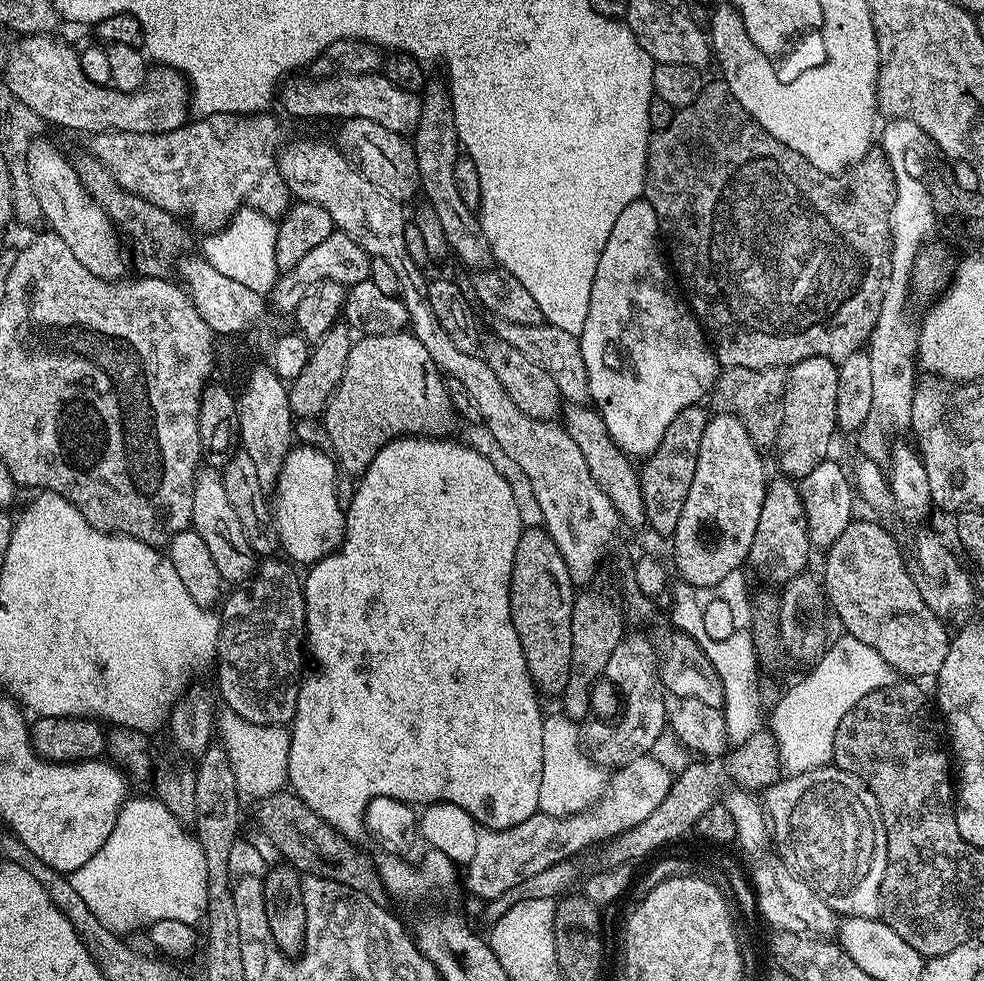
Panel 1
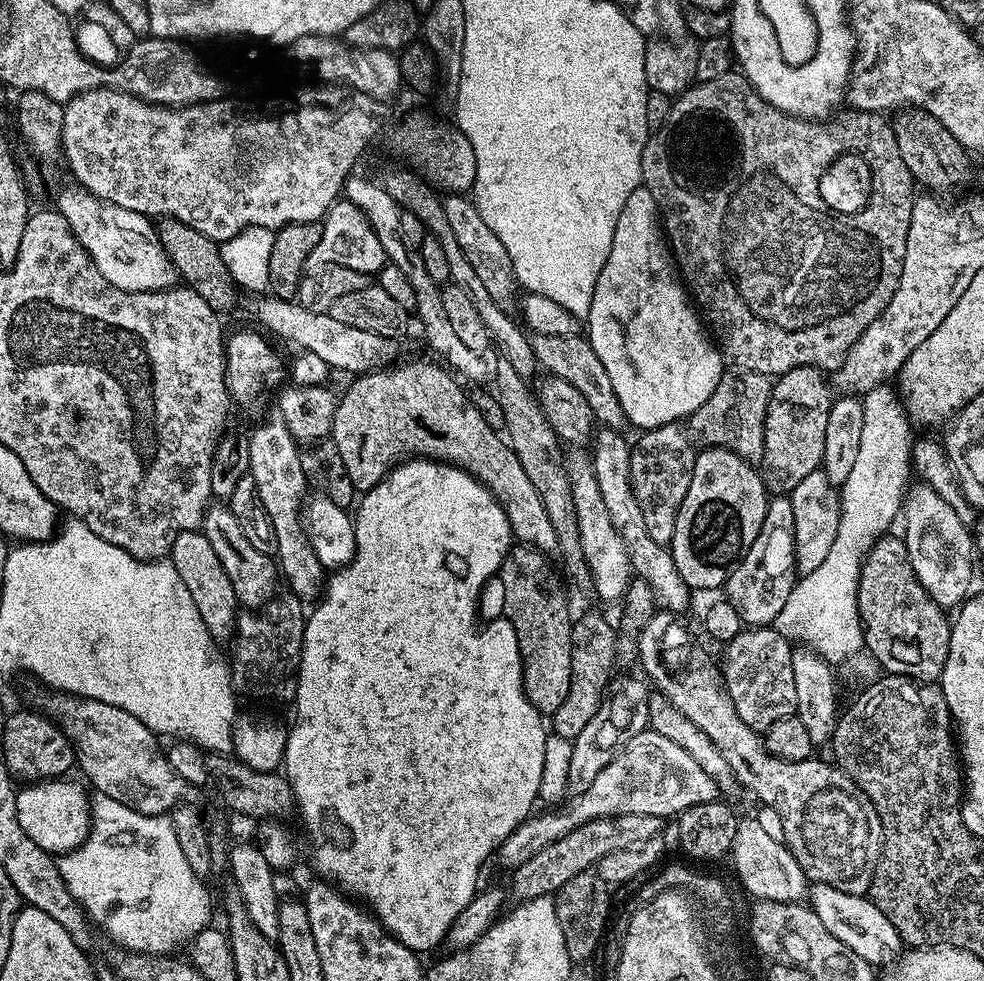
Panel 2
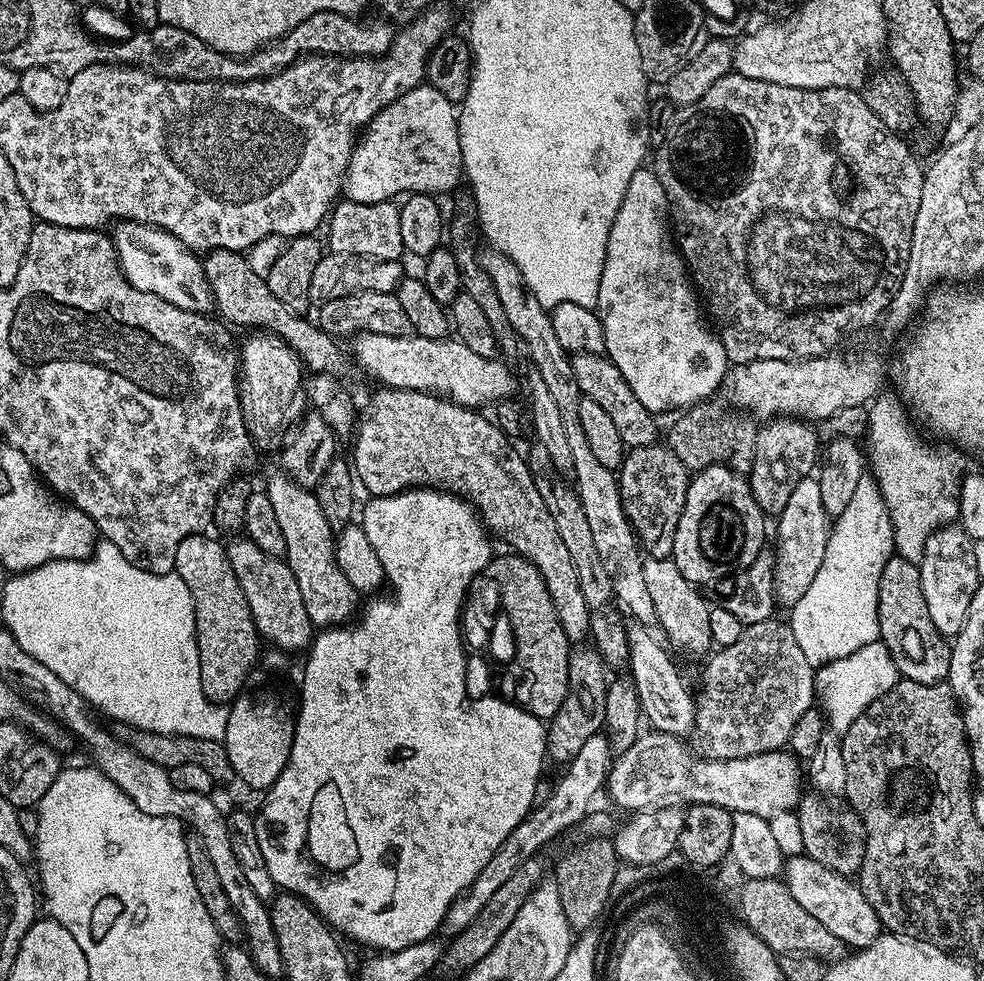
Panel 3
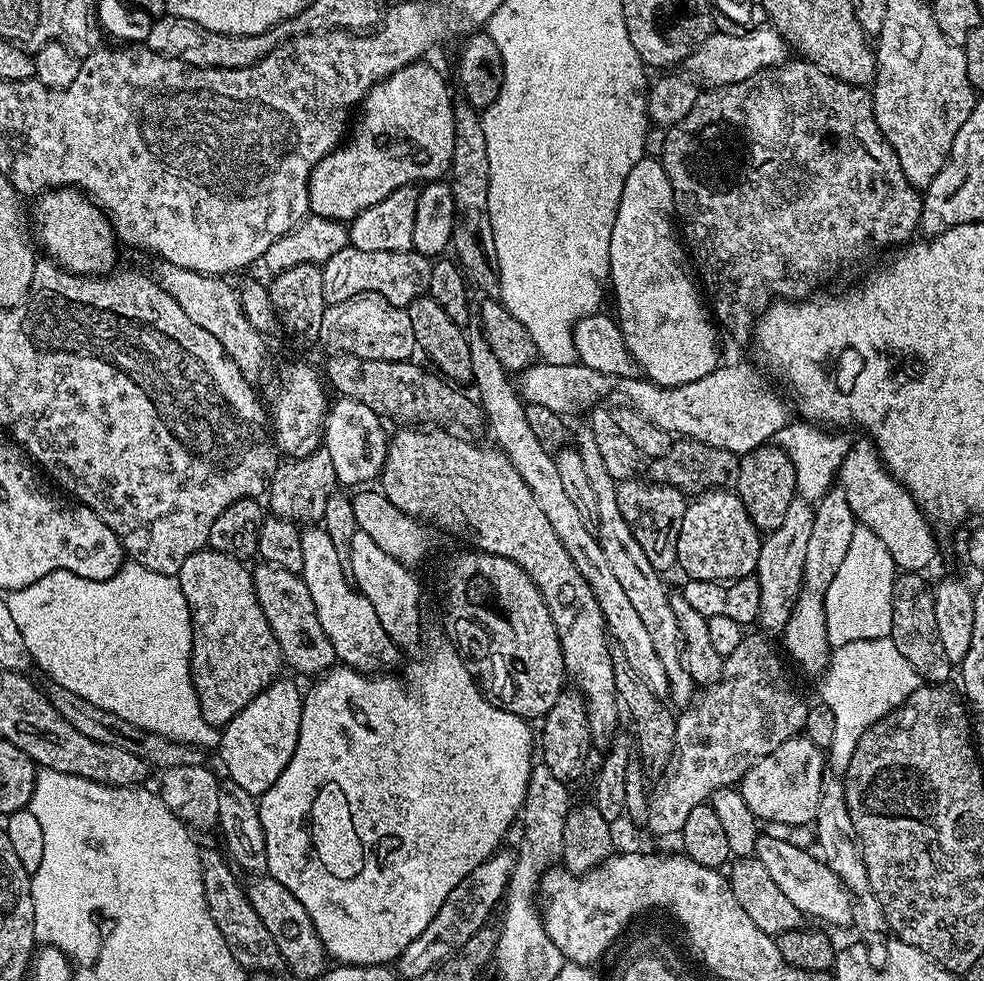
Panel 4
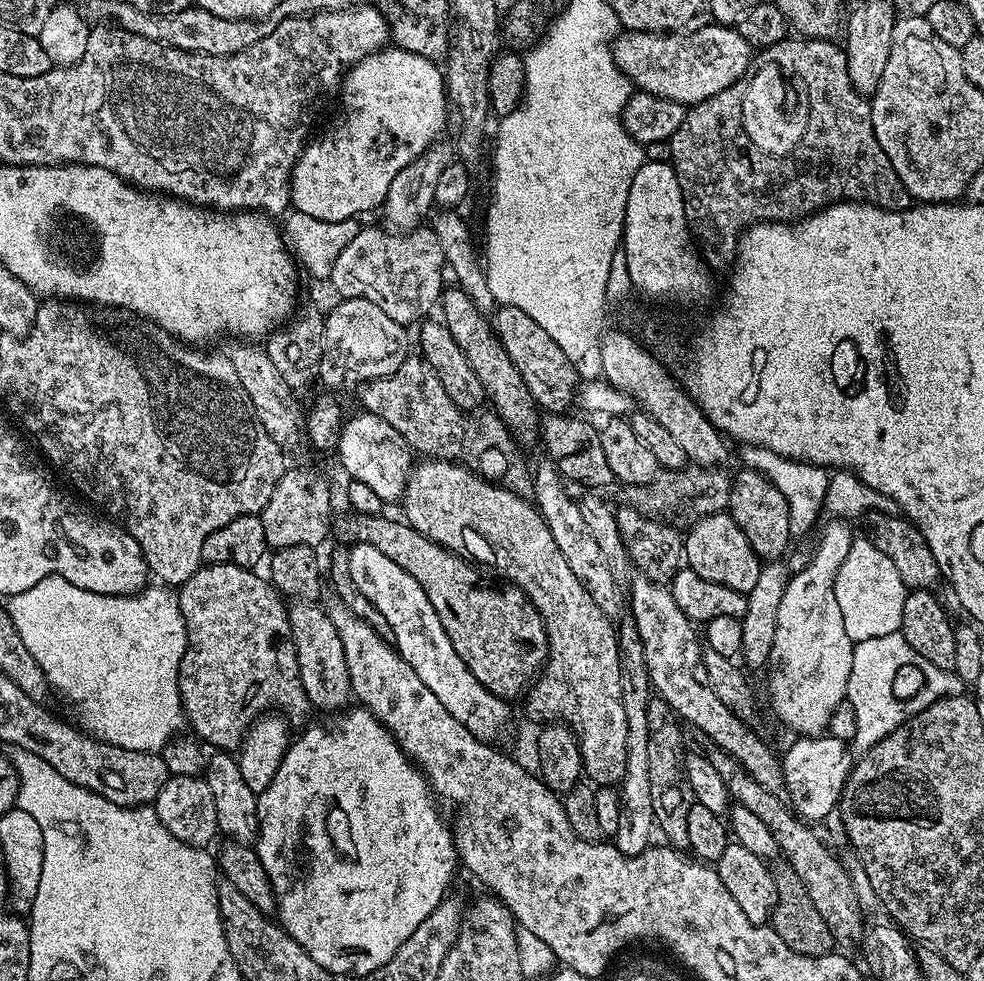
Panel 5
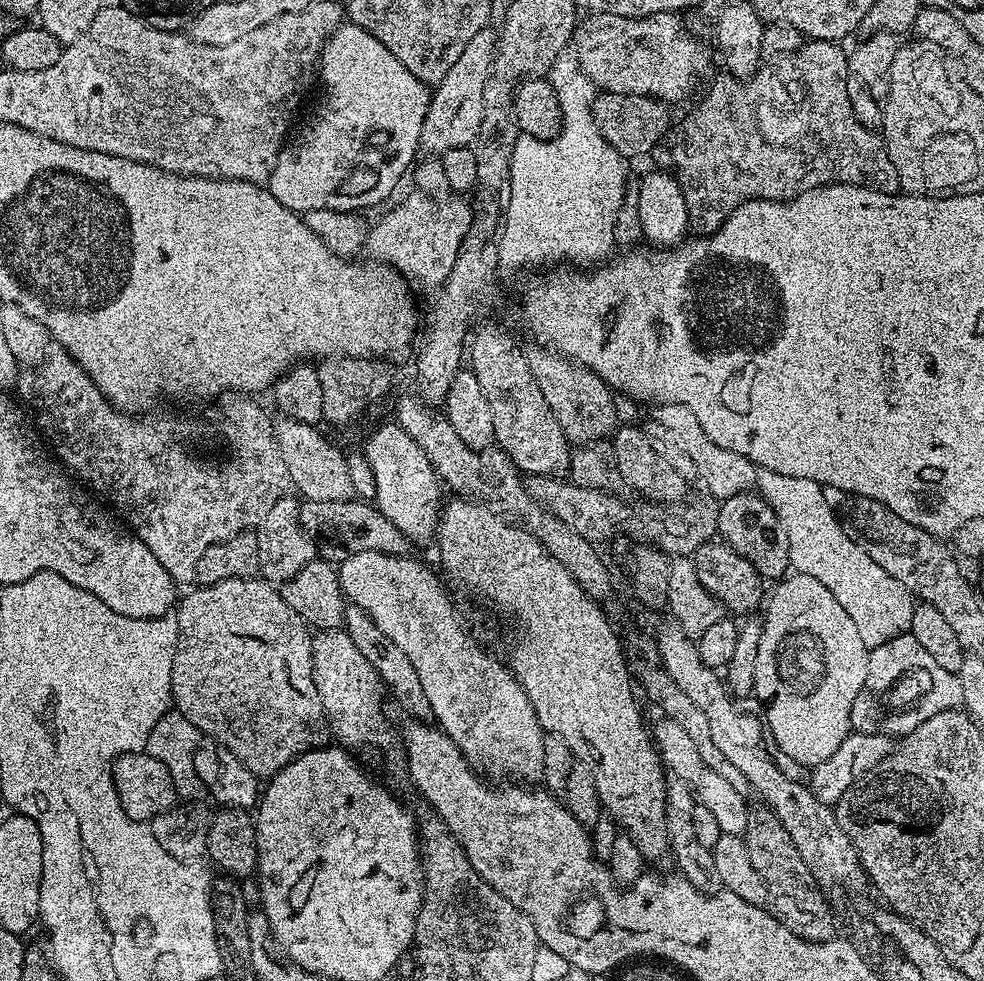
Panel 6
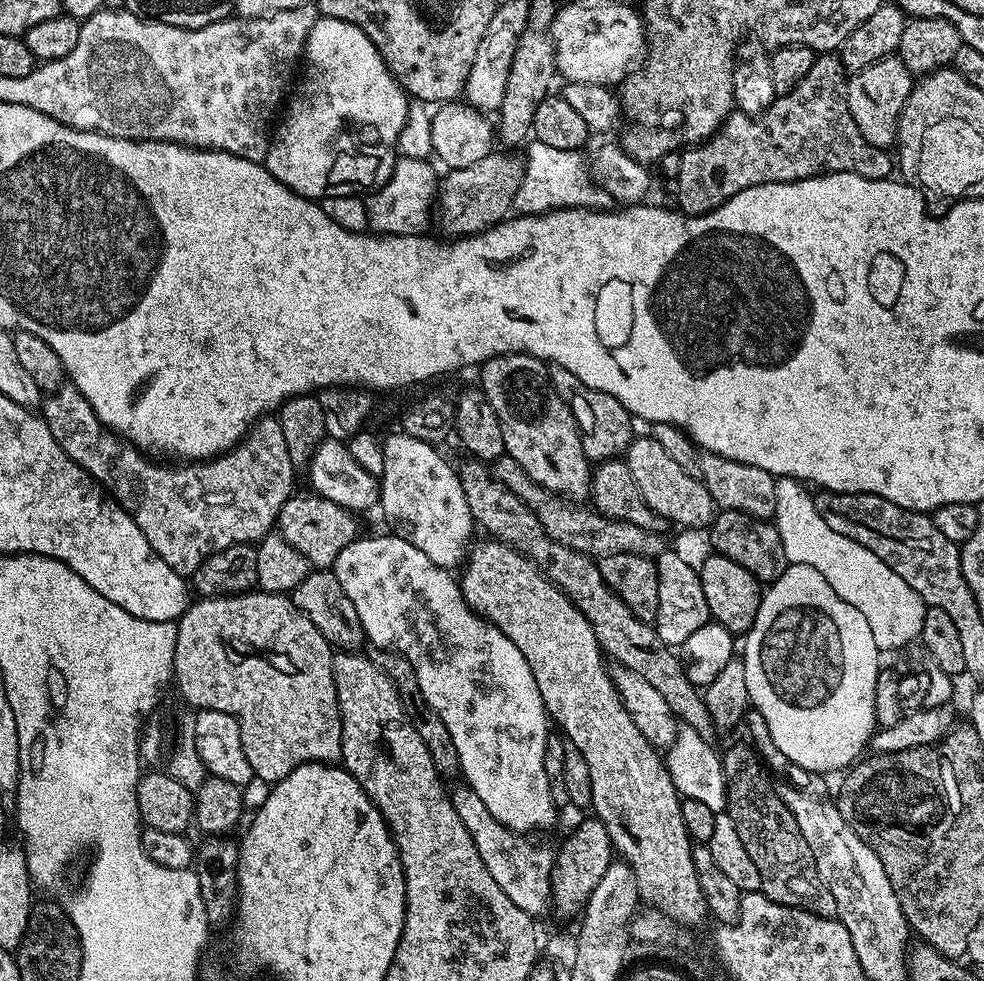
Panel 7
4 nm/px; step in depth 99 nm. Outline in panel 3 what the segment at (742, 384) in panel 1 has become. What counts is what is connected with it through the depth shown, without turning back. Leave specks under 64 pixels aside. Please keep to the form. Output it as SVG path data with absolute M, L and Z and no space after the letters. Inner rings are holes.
M701 403L675 417L677 420L672 424L672 433L666 437L669 450L687 466L689 473L692 474L715 464L726 464L733 472L741 474L751 472L754 466L757 421L744 414L734 413L740 416L732 414L731 407L723 408L720 404L712 403Z

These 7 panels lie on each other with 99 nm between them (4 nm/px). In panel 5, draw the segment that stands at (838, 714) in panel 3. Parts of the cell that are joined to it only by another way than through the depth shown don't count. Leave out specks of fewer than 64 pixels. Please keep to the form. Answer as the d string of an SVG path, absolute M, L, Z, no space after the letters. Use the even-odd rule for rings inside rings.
M901 632L855 641L852 653L854 662L850 662L846 700L854 708L857 723L850 741L851 751L856 754L869 752L882 738L934 701L944 696L959 696L966 688L965 681L955 671L938 670L934 662L926 662Z

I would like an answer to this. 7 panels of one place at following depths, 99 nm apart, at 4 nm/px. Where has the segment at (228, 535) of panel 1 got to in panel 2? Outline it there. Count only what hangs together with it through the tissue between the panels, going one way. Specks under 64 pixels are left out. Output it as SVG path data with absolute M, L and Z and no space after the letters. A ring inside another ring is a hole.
M212 506L204 514L202 525L204 536L210 542L214 554L222 562L222 570L226 570L226 578L230 578L230 586L234 586L237 605L248 610L261 608L263 604L277 595L276 580L278 581L278 564L273 557L262 554L258 546L252 544L250 538L236 521L236 515L228 506Z

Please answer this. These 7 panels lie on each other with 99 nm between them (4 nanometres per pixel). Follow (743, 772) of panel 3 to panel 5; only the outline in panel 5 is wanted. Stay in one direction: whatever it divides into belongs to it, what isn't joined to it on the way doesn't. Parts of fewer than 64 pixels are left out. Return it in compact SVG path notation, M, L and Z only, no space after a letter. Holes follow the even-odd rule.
M829 734L814 736L811 738L796 738L796 741L788 748L788 753L783 753L782 767L784 769L784 786L783 791L788 792L787 799L797 816L805 822L817 822L824 820L828 815L837 811L840 803L840 795L844 789L844 783L852 773L854 763L853 753L849 745Z

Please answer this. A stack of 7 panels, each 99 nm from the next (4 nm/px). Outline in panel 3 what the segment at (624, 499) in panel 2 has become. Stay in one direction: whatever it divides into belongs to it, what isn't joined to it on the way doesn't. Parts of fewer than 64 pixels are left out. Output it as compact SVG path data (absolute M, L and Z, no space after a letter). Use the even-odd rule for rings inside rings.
M645 557L643 564L643 578L646 581L646 590L653 599L654 612L657 625L662 626L668 640L678 650L690 656L705 657L713 647L710 634L710 608L709 601L699 593L701 592L679 570L675 560L671 558L654 559Z

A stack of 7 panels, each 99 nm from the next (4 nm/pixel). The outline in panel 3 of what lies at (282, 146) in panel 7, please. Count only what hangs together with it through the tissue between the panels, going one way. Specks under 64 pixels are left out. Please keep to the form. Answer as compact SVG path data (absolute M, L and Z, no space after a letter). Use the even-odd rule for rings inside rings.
M421 82L417 88L390 102L390 106L383 108L359 133L344 175L342 192L354 202L377 204L411 193L451 193L463 176L457 105L448 100L446 94Z

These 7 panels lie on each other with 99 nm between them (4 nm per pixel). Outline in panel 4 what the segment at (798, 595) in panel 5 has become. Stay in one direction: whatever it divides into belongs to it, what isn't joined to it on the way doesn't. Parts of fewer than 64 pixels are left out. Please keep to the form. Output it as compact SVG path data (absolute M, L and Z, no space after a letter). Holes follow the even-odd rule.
M839 486L829 488L825 496L815 505L814 511L816 514L814 530L810 530L810 543L806 549L804 585L790 614L790 622L784 627L782 639L788 647L789 654L796 659L797 666L802 671L819 677L827 673L830 663L824 592L828 589L828 583L834 578L834 574L838 574L838 566L842 566L846 558L846 550L850 550L854 520L850 502L846 502L846 494Z

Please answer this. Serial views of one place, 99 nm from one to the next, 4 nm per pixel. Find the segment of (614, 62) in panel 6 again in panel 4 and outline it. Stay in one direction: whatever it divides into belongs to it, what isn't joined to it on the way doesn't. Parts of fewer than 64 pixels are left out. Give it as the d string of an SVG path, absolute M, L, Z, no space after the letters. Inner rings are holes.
M765 26L765 28L753 27L739 36L724 34L713 31L704 41L697 46L688 57L687 67L692 67L691 75L697 81L703 82L712 88L725 88L734 82L742 82L746 78L756 76L760 72L775 70L785 63L784 48L786 40L775 28Z

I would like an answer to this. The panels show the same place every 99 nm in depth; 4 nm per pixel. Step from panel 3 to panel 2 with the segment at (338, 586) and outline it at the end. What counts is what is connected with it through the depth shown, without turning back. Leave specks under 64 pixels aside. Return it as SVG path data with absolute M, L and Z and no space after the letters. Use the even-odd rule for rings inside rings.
M279 418L264 420L248 436L248 471L254 478L254 486L258 490L258 498L262 498L262 506L268 515L268 521L272 523L272 536L276 539L276 555L278 561L278 572L281 577L288 579L287 587L302 602L319 601L326 587L326 569L322 562L318 562L318 554L308 541L308 535L304 533L302 523L302 505L305 503L304 491L308 488L308 476L302 452L298 449L298 441L290 434L286 422Z

